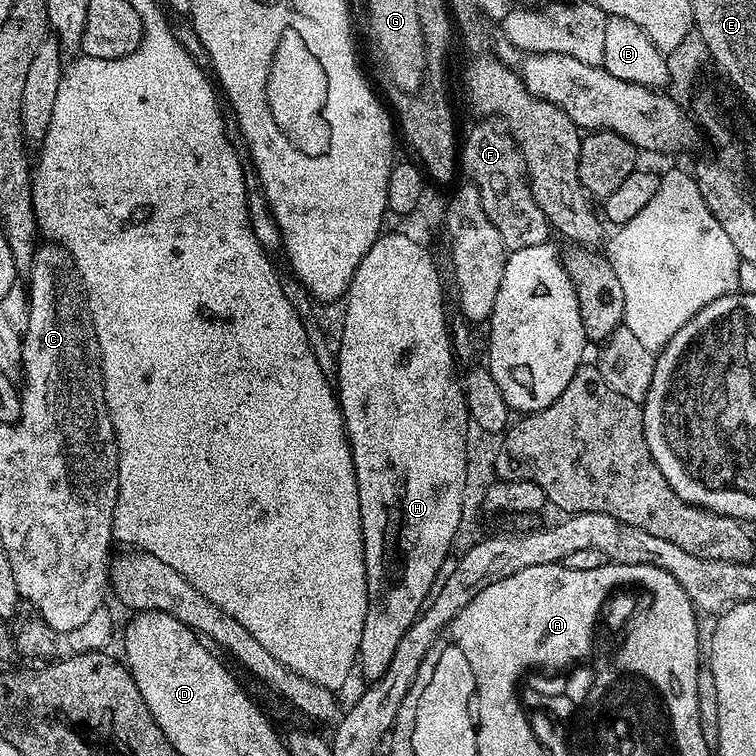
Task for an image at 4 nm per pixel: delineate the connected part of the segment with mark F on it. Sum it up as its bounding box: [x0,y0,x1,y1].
[458,118,550,252]

